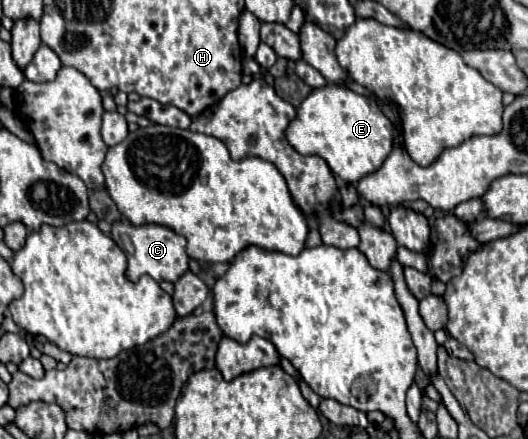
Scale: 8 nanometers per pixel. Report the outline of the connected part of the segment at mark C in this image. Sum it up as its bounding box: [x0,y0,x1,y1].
[111,220,189,282]

